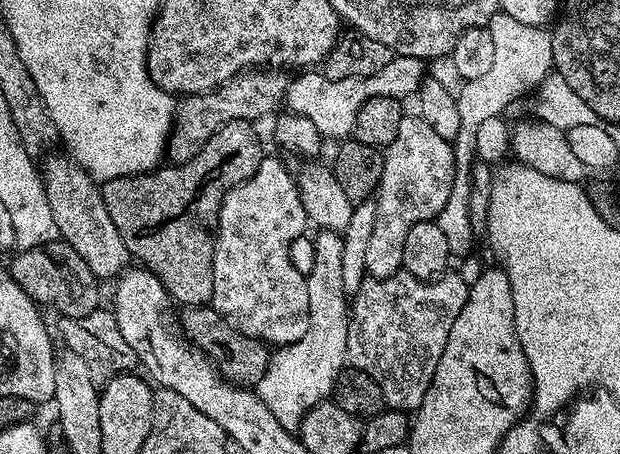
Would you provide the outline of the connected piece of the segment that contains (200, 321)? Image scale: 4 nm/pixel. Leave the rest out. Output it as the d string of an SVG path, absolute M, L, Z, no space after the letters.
M210 304L192 305L184 308L182 312L183 314L181 312L178 314L177 320L183 330L183 336L198 347L206 357L210 357L221 376L232 385L258 386L261 375L265 375L273 354L264 342L245 335L232 321L226 321L216 309L212 309Z

